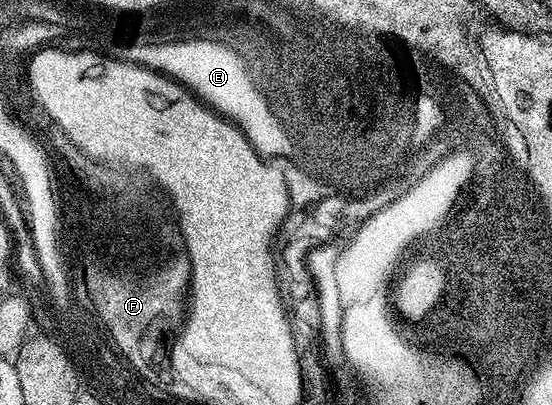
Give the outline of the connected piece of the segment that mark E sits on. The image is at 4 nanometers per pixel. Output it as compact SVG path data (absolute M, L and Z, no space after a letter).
M160 41L152 42L148 47L141 44L135 52L129 50L127 62L138 63L142 67L151 68L170 79L180 81L212 110L234 122L248 138L252 148L261 156L266 158L290 157L291 152L287 149L285 134L281 132L275 118L267 112L263 98L257 94L257 90L253 90L251 82L247 80L243 64L229 50L223 50L213 44L167 46Z

